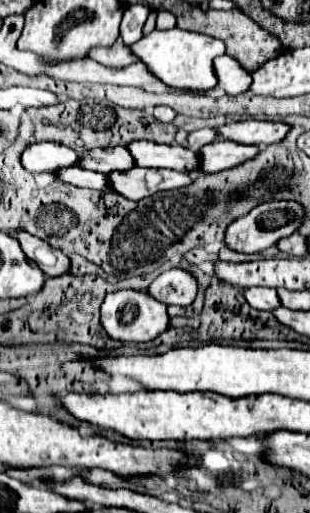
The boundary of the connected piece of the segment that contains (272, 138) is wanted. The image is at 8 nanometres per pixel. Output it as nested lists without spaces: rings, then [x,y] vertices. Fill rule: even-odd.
[[[244,120],[244,122],[228,122],[216,128],[222,140],[238,142],[238,144],[254,144],[254,146],[268,146],[280,142],[288,126],[282,122],[268,122],[268,120]]]

